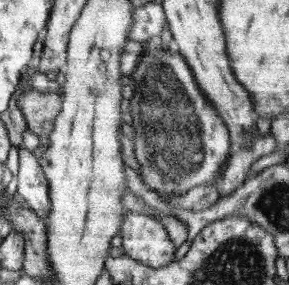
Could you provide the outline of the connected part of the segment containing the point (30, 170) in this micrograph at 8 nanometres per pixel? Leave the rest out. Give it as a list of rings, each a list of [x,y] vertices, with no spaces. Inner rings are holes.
[[[19,150],[19,168],[16,176],[16,194],[25,200],[28,205],[43,221],[47,221],[49,213],[49,184],[45,177],[37,156],[25,150]]]

